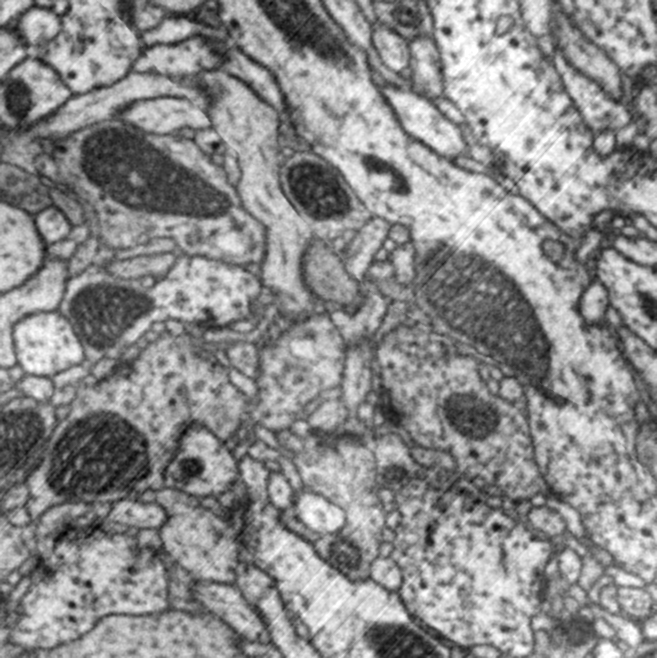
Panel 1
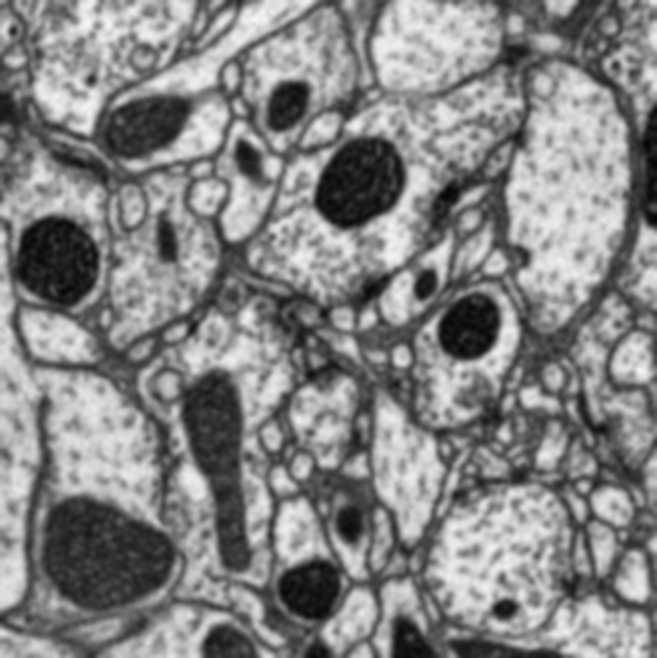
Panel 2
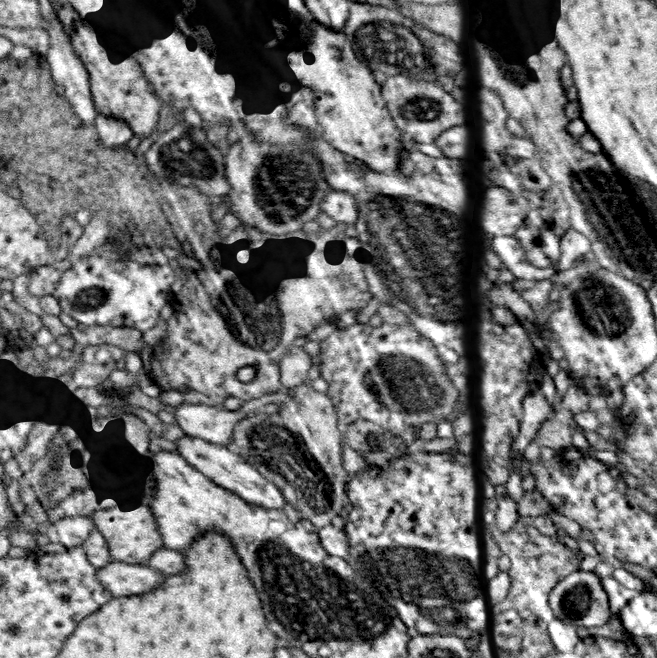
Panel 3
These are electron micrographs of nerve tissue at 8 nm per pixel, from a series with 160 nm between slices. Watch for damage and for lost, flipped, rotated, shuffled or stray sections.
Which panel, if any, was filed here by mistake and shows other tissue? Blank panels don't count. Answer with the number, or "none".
2

